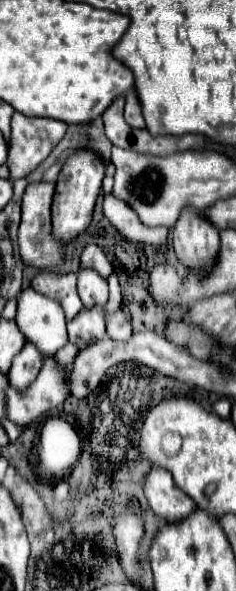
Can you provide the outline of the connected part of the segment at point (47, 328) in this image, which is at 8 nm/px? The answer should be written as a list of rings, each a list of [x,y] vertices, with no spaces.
[[[25,288],[17,298],[17,326],[41,354],[55,354],[69,342],[65,312],[57,302]]]

